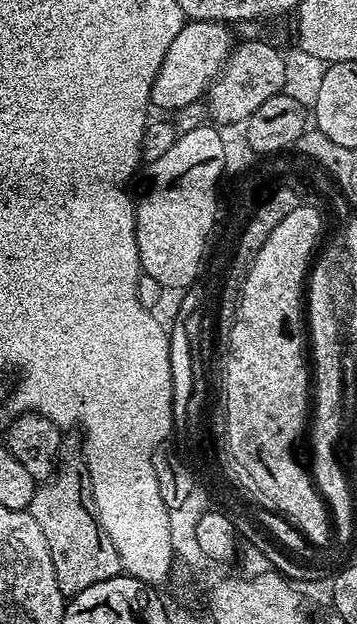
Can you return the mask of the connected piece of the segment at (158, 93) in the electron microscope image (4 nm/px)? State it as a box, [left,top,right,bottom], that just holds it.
[151,19,236,113]

